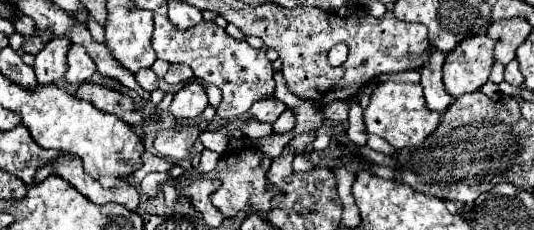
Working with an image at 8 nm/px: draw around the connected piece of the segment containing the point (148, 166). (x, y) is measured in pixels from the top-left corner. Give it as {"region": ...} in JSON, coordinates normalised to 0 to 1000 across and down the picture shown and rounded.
{"region":[[[270,665],[270,678],[266,683],[266,717],[258,735],[258,748],[247,765],[247,783],[251,783],[251,800],[258,800],[258,791],[262,791],[262,783],[275,757],[285,748],[315,752],[318,730],[322,730],[322,713],[309,687],[281,665]]]}

